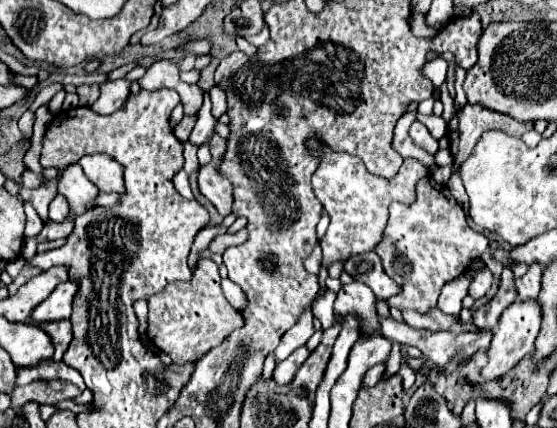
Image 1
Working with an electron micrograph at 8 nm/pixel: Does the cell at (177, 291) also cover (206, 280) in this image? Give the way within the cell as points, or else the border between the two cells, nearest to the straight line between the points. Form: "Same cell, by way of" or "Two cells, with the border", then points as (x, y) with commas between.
Same cell, by way of (193, 294)

